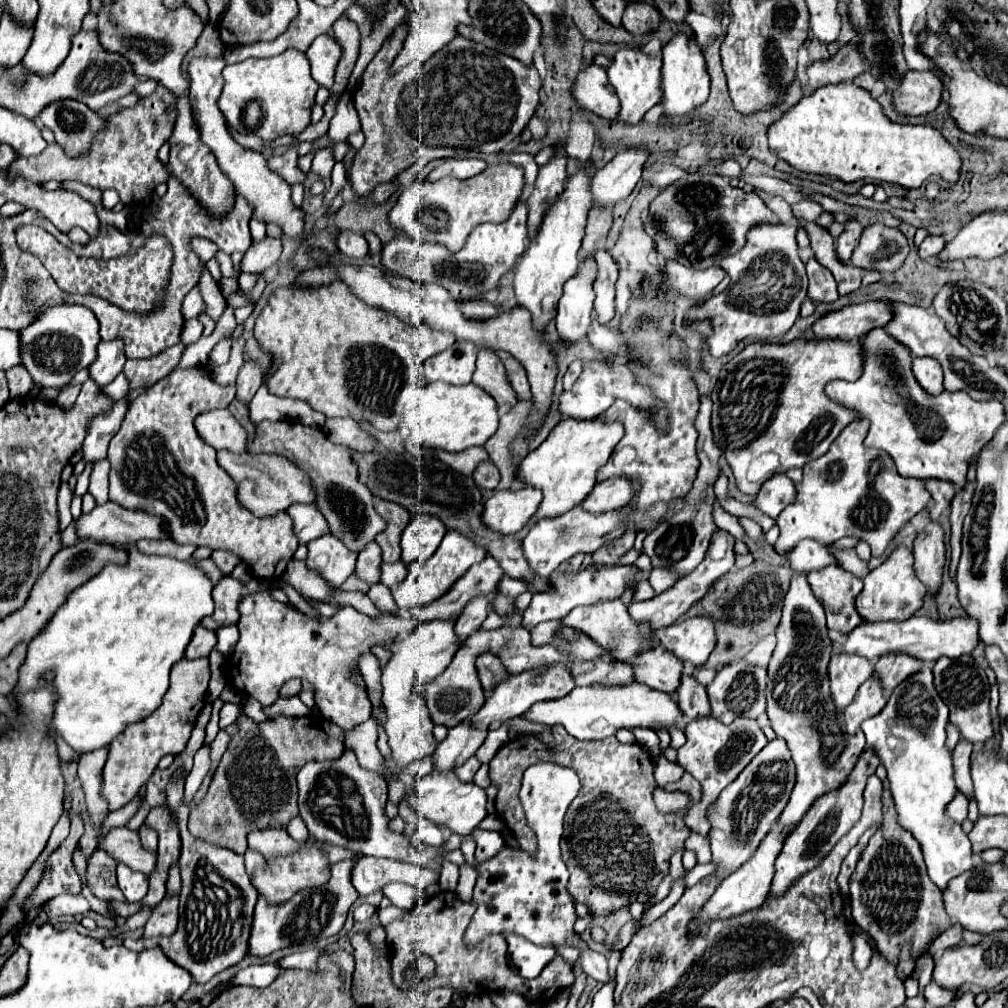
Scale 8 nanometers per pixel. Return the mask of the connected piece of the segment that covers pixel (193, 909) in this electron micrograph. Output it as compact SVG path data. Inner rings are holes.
M195 727L184 751L179 755L185 764L185 774L176 782L166 786L167 803L175 810L179 821L179 835L183 845L183 865L181 879L183 887L179 893L179 927L171 937L159 939L139 939L139 951L151 949L155 945L179 967L191 973L195 983L207 983L213 975L237 965L247 955L247 941L251 933L253 907L257 903L257 891L249 883L249 875L243 865L243 855L229 851L227 847L217 847L215 843L205 843L195 839L189 829L189 805L183 803L185 779L193 767L193 758L202 746L205 730Z

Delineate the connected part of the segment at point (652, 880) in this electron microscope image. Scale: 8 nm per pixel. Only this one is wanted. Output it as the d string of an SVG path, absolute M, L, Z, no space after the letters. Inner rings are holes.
M561 725L553 729L557 747L547 750L543 747L543 741L537 735L519 735L505 743L497 755L489 763L489 777L491 783L499 787L495 809L497 815L505 821L507 829L513 833L513 837L519 841L519 845L525 851L531 851L531 831L525 819L523 805L519 801L519 789L521 789L521 775L525 773L525 767L541 761L551 761L563 767L573 767L581 779L581 791L571 803L567 815L565 815L565 833L561 839L561 859L565 861L569 869L569 895L573 895L575 901L589 907L593 915L609 915L617 911L623 905L631 905L633 901L647 903L659 885L659 881L669 871L669 857L675 849L681 849L685 839L689 837L689 829L683 823L685 811L679 813L659 813L653 803L653 791L657 787L657 781L653 777L653 761L651 757L637 745L629 743L623 745L615 737L603 739L603 741L579 741L573 739Z

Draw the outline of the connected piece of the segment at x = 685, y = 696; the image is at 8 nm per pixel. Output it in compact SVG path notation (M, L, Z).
M685 663L681 675L681 687L677 691L677 705L681 707L687 719L699 719L709 715L709 699L705 693L705 685L699 685L693 675L693 665Z

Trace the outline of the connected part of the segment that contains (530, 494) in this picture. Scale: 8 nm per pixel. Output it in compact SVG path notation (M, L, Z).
M537 487L497 491L487 499L483 523L487 523L493 531L501 531L503 535L517 533L533 521L537 503L541 503L541 491Z

